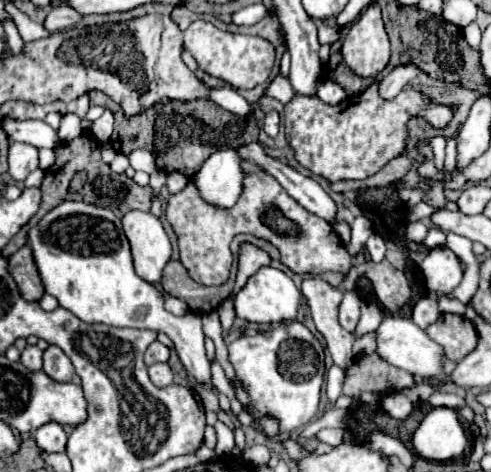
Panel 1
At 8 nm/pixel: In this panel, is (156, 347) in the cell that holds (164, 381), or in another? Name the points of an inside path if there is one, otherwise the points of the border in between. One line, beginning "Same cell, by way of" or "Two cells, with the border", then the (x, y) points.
Two cells, with the border (147, 368), (150, 368), (152, 365), (155, 365), (156, 363), (168, 362)

